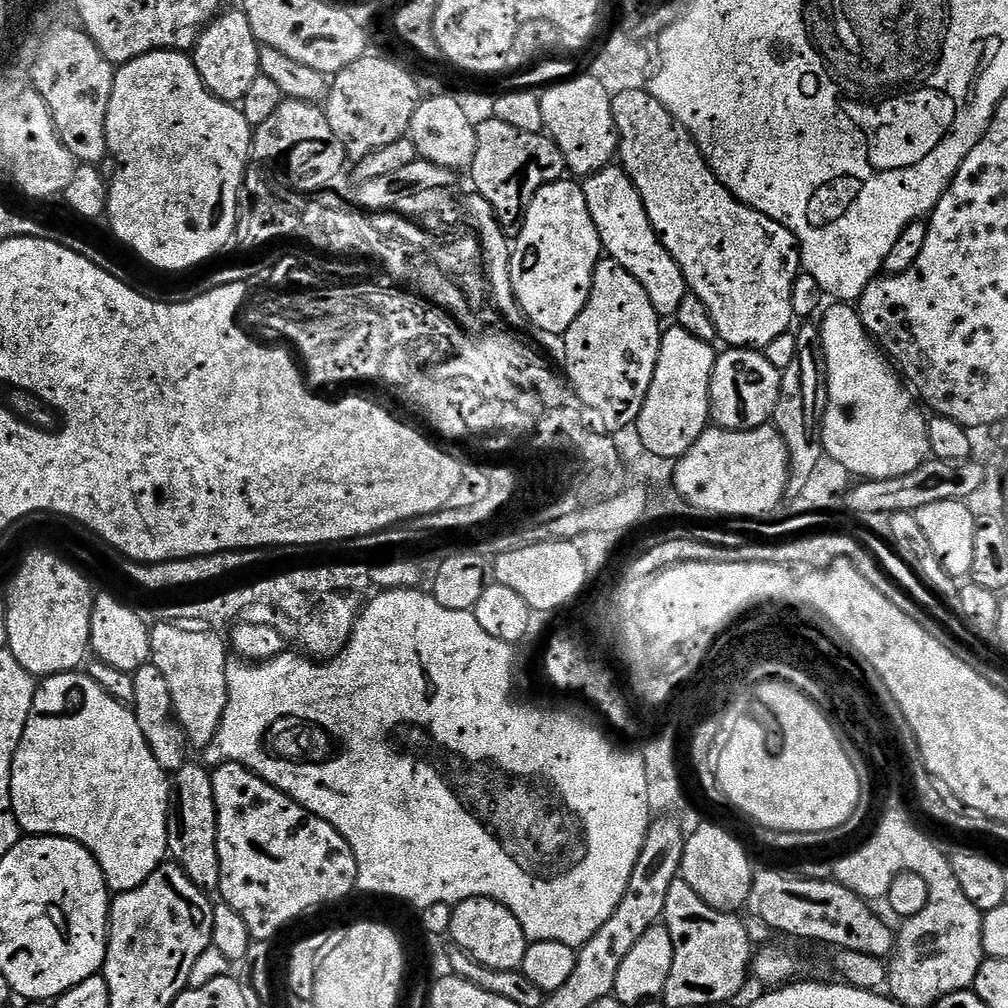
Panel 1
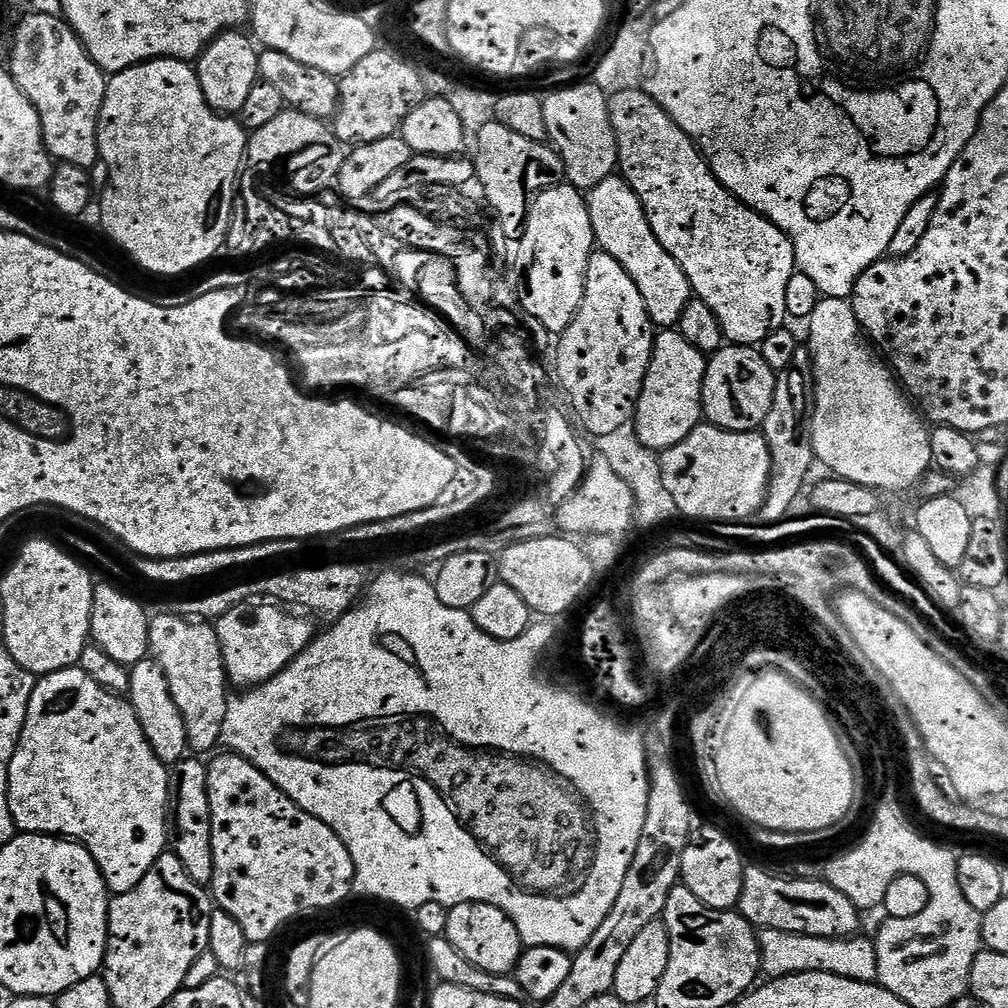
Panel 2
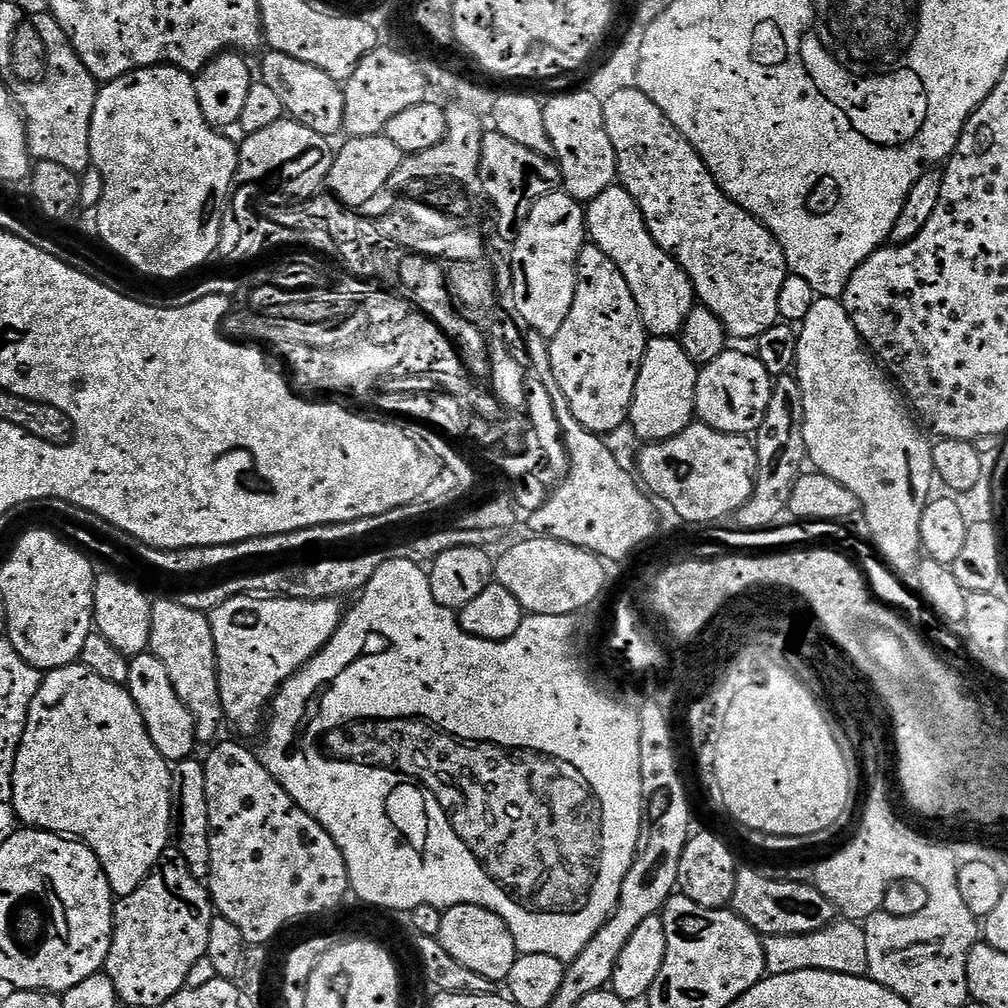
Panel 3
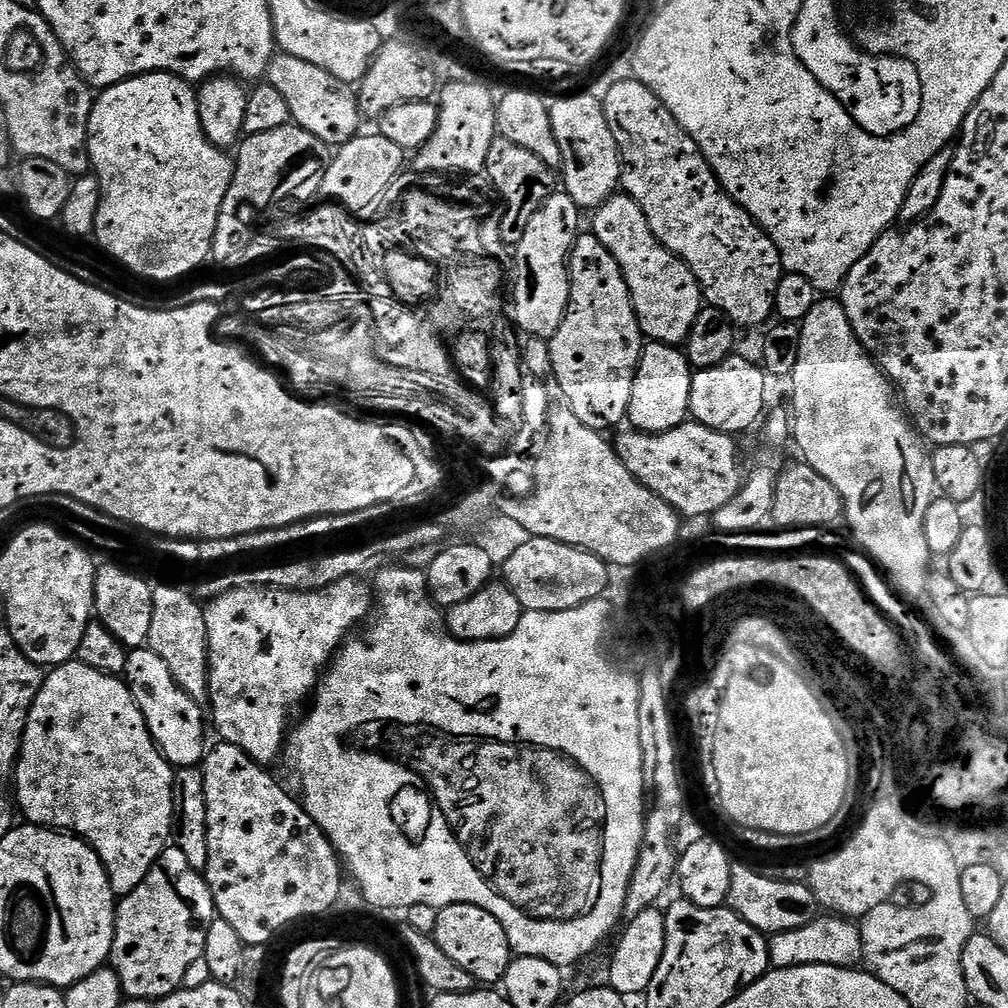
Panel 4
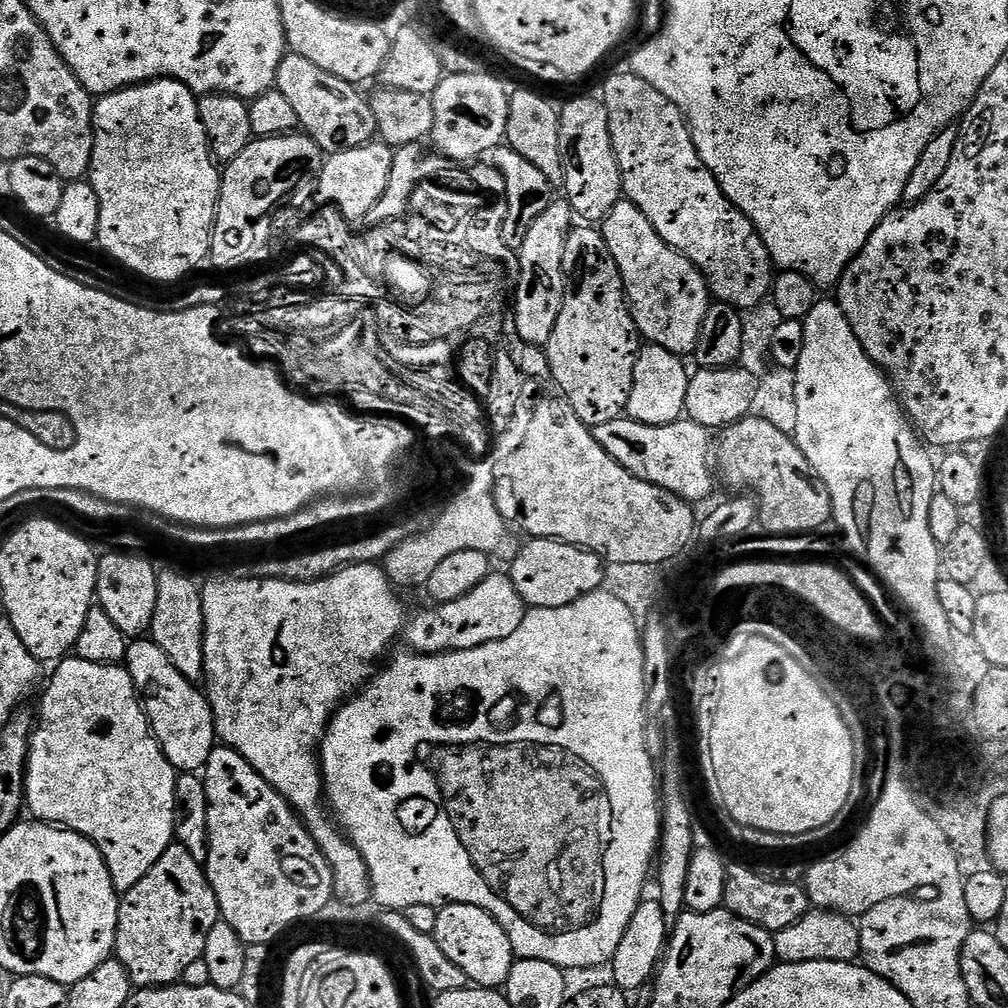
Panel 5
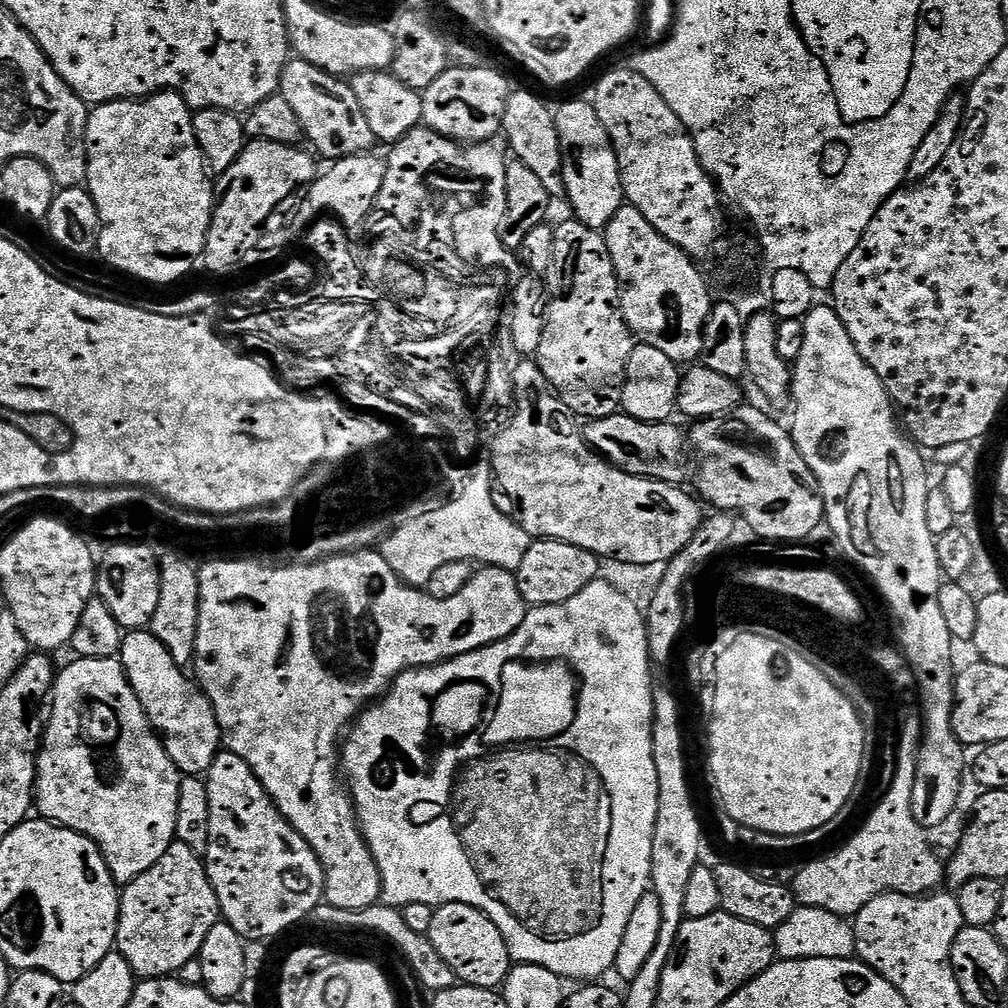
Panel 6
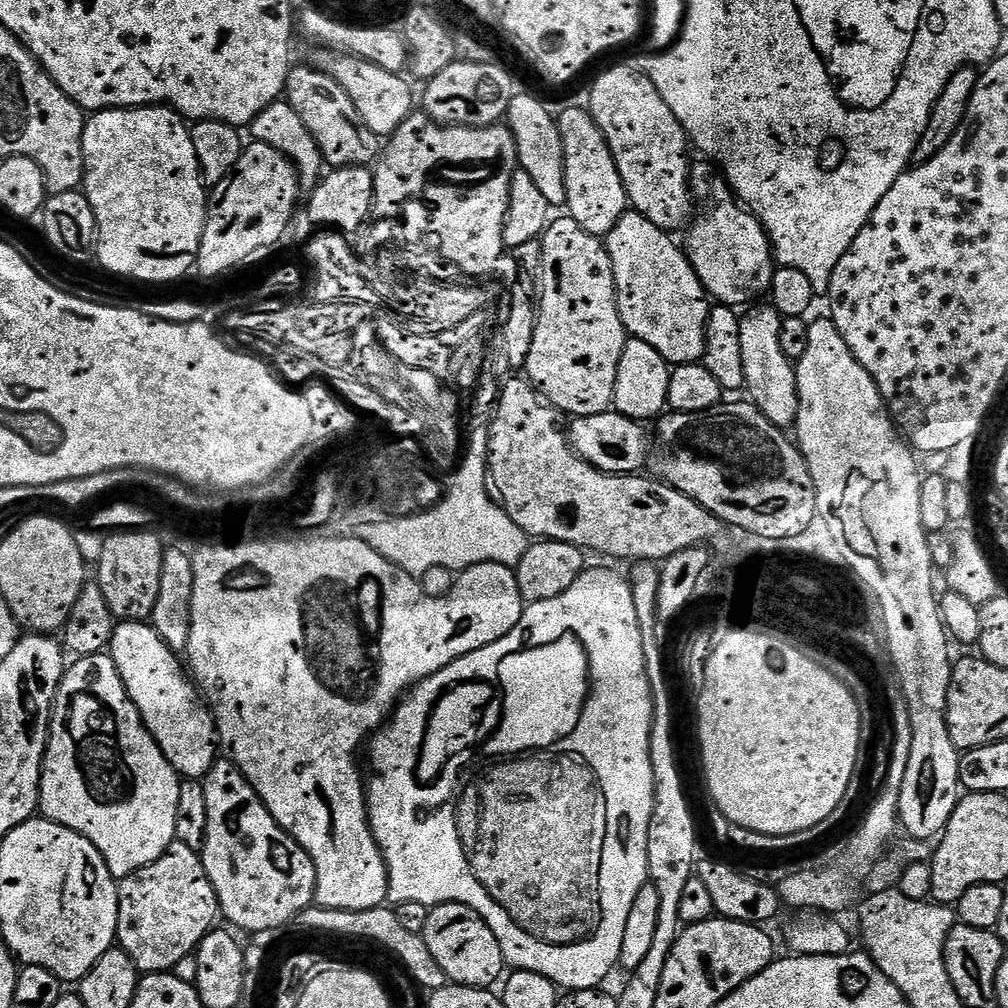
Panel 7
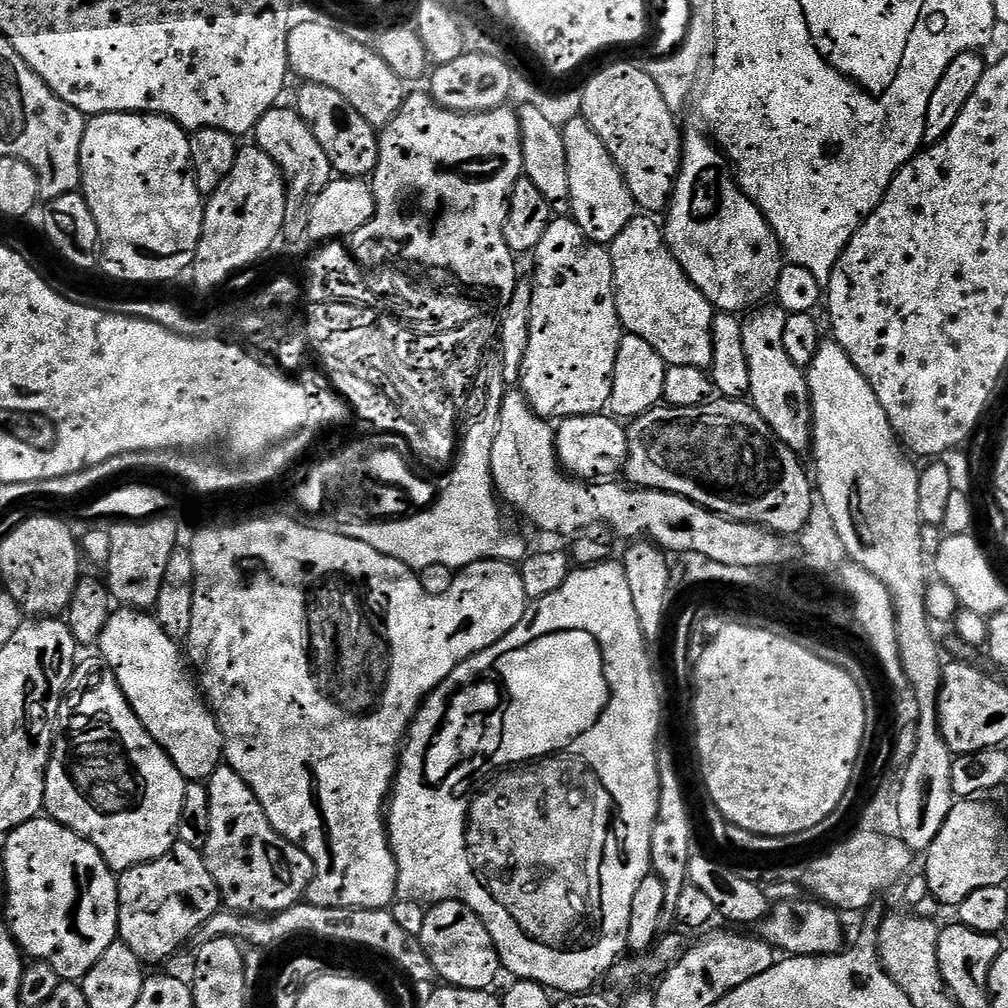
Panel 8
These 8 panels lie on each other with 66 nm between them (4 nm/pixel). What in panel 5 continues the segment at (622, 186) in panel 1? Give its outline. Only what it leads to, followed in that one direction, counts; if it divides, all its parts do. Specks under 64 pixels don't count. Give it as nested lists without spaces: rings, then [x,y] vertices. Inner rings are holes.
[[[627,198],[620,199],[599,225],[614,258],[628,297],[636,329],[647,343],[657,344],[684,358],[695,353],[698,334],[710,307],[708,284],[700,271],[680,252],[675,252],[650,226],[646,214]]]

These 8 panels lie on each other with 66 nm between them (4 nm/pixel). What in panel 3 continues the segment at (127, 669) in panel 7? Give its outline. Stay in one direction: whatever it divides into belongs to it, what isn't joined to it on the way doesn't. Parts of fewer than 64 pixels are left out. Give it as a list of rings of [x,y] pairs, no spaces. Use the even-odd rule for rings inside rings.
[[[151,651],[131,657],[126,687],[142,714],[154,746],[163,754],[164,759],[169,762],[189,759],[195,753],[192,751],[198,748],[196,723],[190,710],[186,710],[182,698],[174,694],[174,686],[170,682],[170,674],[166,674],[166,666],[162,666],[162,662],[158,662],[158,658],[153,656]]]

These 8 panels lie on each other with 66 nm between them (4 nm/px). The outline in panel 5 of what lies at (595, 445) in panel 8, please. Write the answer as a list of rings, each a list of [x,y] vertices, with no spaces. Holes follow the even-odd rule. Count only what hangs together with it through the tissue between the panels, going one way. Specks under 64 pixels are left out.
[[[621,418],[593,428],[592,433],[598,446],[602,446],[618,466],[630,470],[634,478],[642,478],[642,482],[650,482],[678,498],[689,502],[704,500],[718,484],[714,471],[714,444],[711,439],[708,441],[709,429],[698,422],[681,418],[672,424],[654,426]]]

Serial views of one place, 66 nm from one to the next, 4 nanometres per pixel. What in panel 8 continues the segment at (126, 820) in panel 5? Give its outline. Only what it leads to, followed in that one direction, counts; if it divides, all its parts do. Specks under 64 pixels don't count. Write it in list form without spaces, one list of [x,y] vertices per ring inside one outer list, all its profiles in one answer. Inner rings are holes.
[[[99,655],[77,663],[64,691],[44,781],[47,815],[90,840],[117,874],[162,858],[177,843],[178,814],[186,794],[184,776],[144,729]]]

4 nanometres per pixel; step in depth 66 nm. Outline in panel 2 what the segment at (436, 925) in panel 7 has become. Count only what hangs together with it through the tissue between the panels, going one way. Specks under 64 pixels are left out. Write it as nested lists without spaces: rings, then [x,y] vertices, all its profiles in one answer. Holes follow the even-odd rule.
[[[453,904],[448,908],[448,917],[446,918],[445,936],[466,958],[466,962],[474,962],[478,970],[486,970],[486,974],[495,976],[507,976],[515,973],[516,963],[520,960],[520,954],[525,946],[522,938],[518,934],[518,926],[498,906],[489,904]]]

